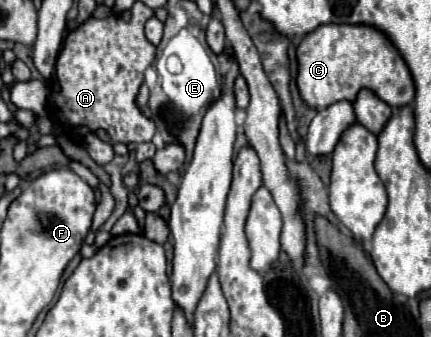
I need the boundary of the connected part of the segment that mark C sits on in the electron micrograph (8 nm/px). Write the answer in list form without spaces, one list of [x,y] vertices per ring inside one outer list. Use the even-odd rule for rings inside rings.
[[[320,25],[312,33],[308,33],[302,43],[296,49],[296,61],[298,61],[298,77],[296,85],[300,91],[300,99],[306,103],[308,109],[326,109],[328,105],[334,105],[338,101],[350,101],[358,97],[362,89],[370,89],[376,97],[380,97],[390,107],[406,107],[414,101],[414,83],[410,77],[410,71],[396,51],[396,47],[374,27],[368,25]]]

